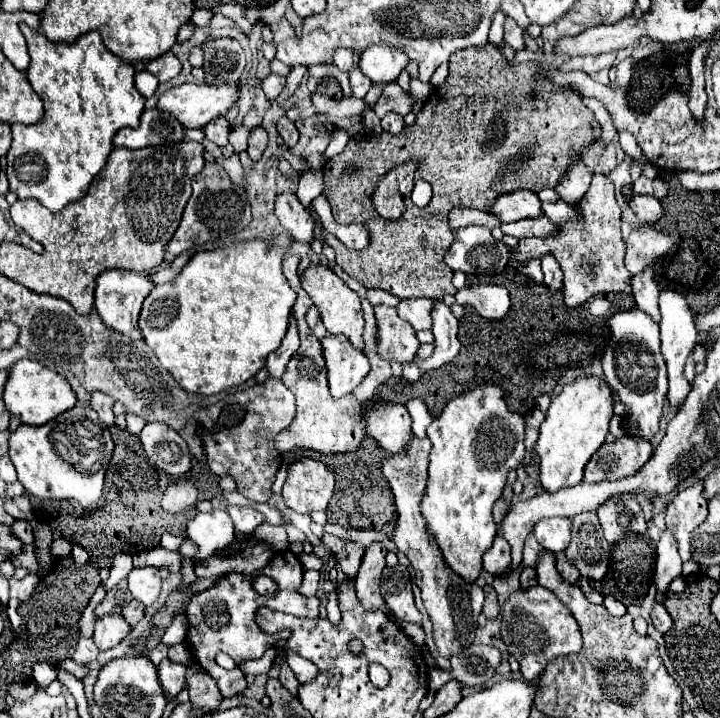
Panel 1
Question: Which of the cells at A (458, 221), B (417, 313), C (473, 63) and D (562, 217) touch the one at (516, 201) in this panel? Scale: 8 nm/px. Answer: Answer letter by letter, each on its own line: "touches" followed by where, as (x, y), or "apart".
A: touches (496, 217)
B: apart
C: touches (510, 192)
D: touches (542, 209)

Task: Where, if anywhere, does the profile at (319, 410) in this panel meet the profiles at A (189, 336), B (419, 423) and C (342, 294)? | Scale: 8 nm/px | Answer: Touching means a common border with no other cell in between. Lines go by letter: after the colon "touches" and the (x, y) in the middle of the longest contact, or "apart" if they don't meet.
A: touches (289, 286)
B: apart
C: touches (305, 291)

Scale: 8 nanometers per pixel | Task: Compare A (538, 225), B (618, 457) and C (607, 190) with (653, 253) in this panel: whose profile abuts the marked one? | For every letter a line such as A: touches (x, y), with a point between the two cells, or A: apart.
A: apart
B: apart
C: touches (623, 259)

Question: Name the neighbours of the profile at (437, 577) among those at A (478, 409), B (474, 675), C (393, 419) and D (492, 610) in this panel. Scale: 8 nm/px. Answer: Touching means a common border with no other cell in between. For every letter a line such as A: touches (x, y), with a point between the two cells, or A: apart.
A: touches (427, 527)
B: touches (461, 649)
C: touches (403, 449)
D: touches (484, 600)

